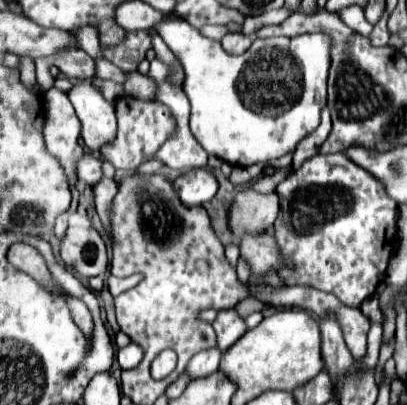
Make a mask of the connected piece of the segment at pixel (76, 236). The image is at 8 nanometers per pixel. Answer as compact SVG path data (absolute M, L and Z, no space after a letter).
M70 227L60 243L60 255L66 267L84 279L104 275L108 267L108 249L96 229Z

